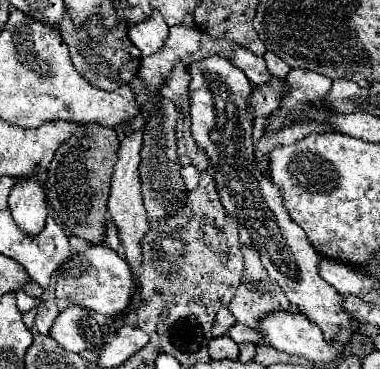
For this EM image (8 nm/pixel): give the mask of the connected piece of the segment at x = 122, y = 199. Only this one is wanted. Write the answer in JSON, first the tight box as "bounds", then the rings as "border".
{"bounds":[108,130,148,294],"border":[[[136,130],[130,136],[124,136],[120,142],[120,150],[118,150],[118,162],[114,166],[114,174],[112,174],[112,190],[110,190],[110,198],[108,198],[108,212],[110,212],[110,220],[112,224],[118,228],[118,238],[124,246],[126,252],[126,262],[134,274],[136,280],[136,290],[134,294],[140,290],[138,278],[142,274],[142,238],[148,232],[148,218],[146,218],[146,210],[142,204],[142,192],[140,192],[140,176],[138,176],[138,164],[140,164],[140,148],[142,148],[142,132]]]}

